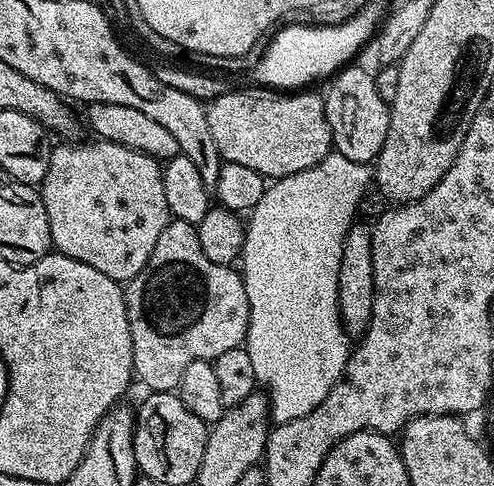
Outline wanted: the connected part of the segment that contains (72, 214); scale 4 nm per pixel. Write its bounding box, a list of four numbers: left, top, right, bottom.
[41,141,172,285]

